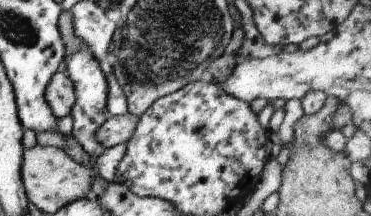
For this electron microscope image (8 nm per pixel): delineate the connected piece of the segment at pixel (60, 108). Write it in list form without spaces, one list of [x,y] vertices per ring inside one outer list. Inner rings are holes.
[[[55,72],[55,75],[51,75],[45,87],[45,101],[55,118],[70,115],[71,107],[75,103],[75,91],[71,79],[65,73]]]

